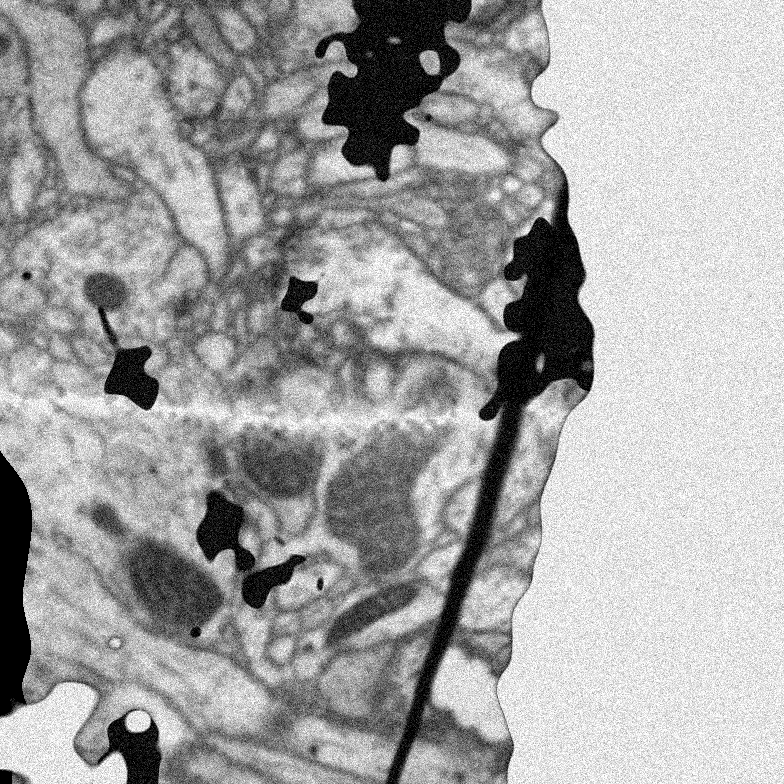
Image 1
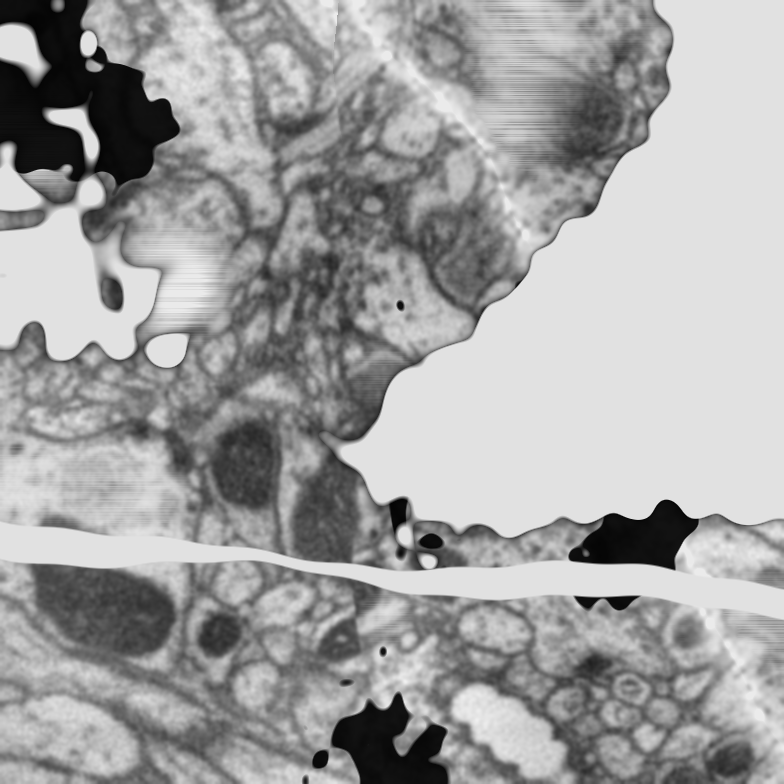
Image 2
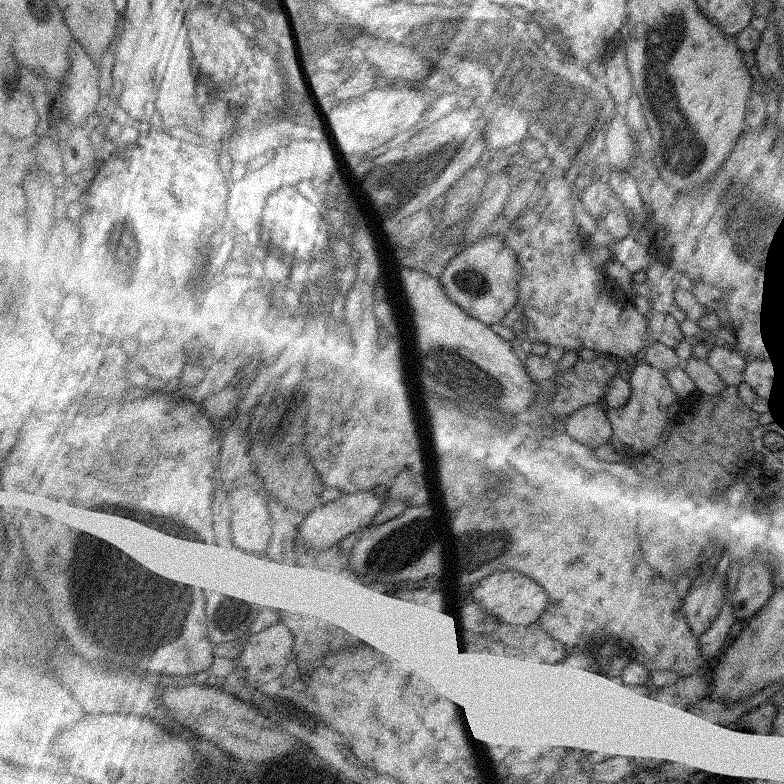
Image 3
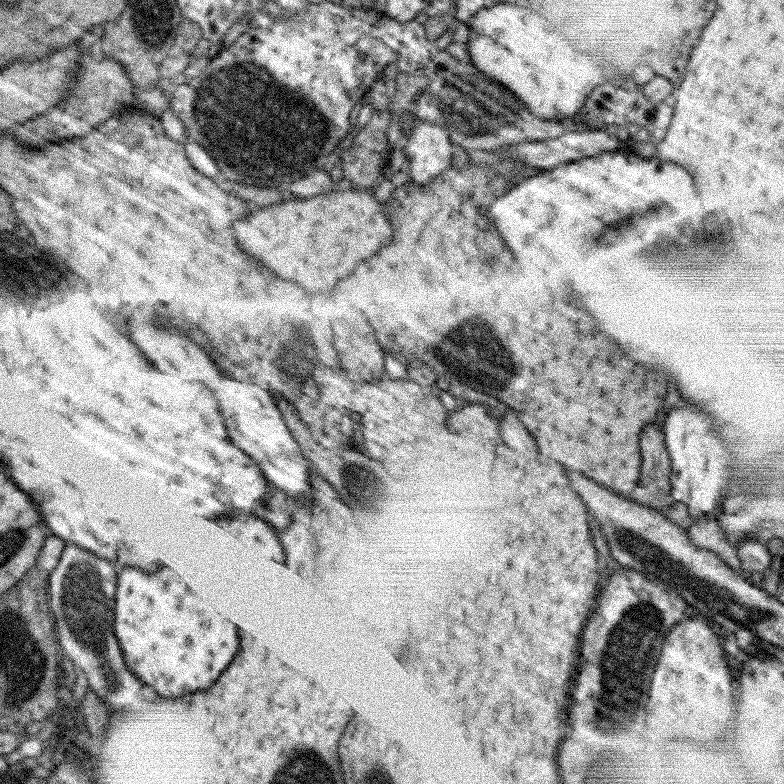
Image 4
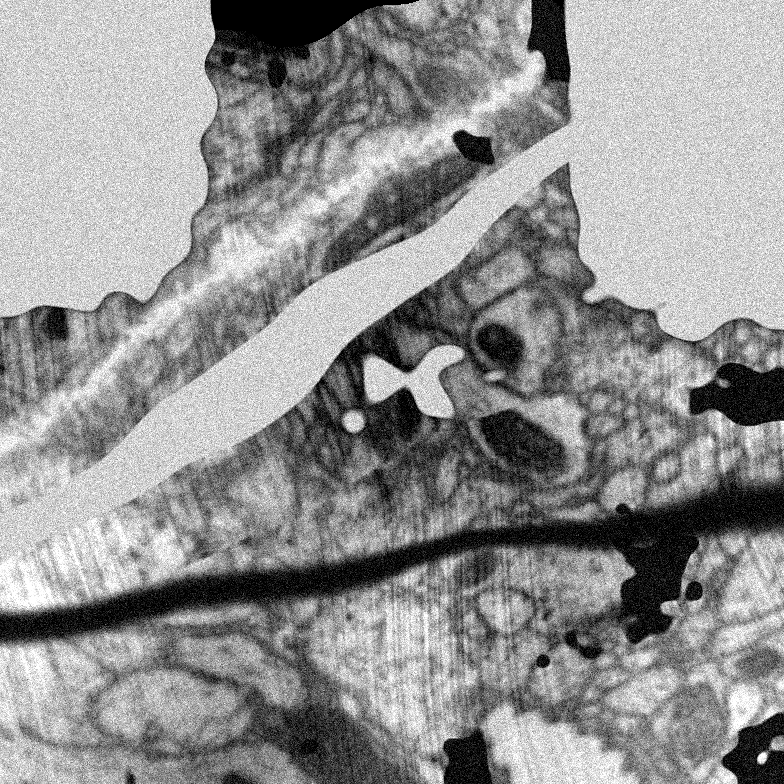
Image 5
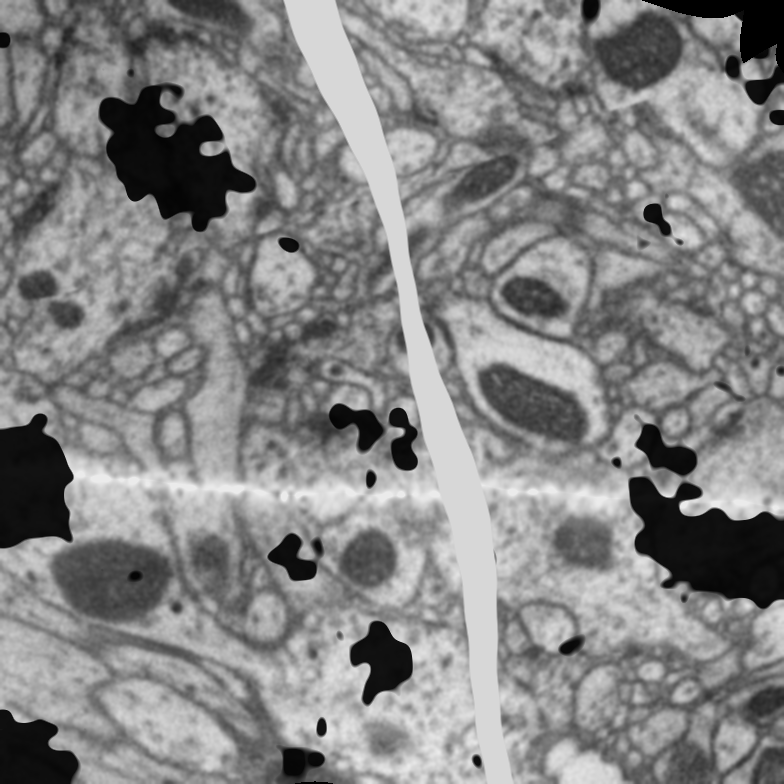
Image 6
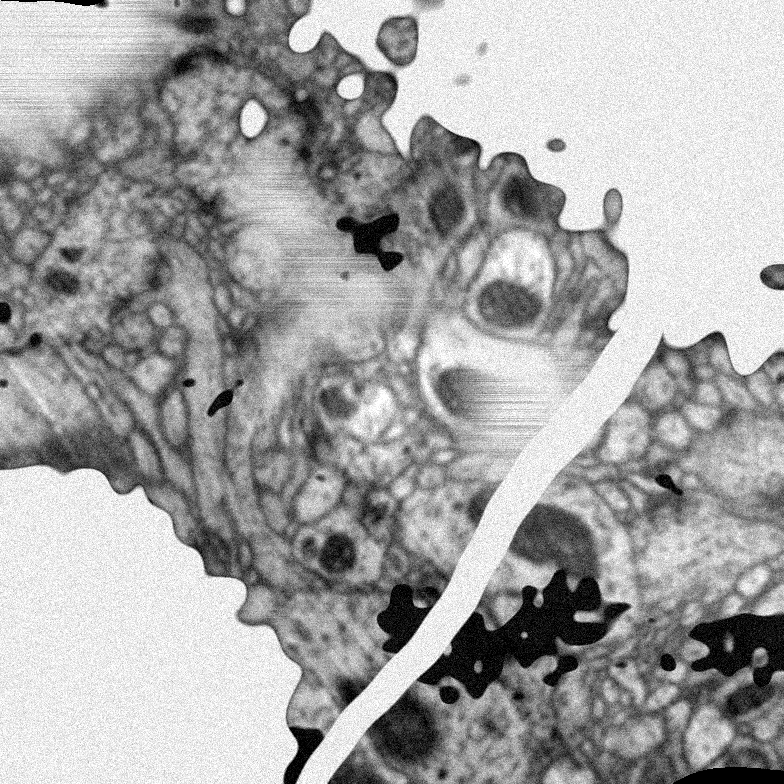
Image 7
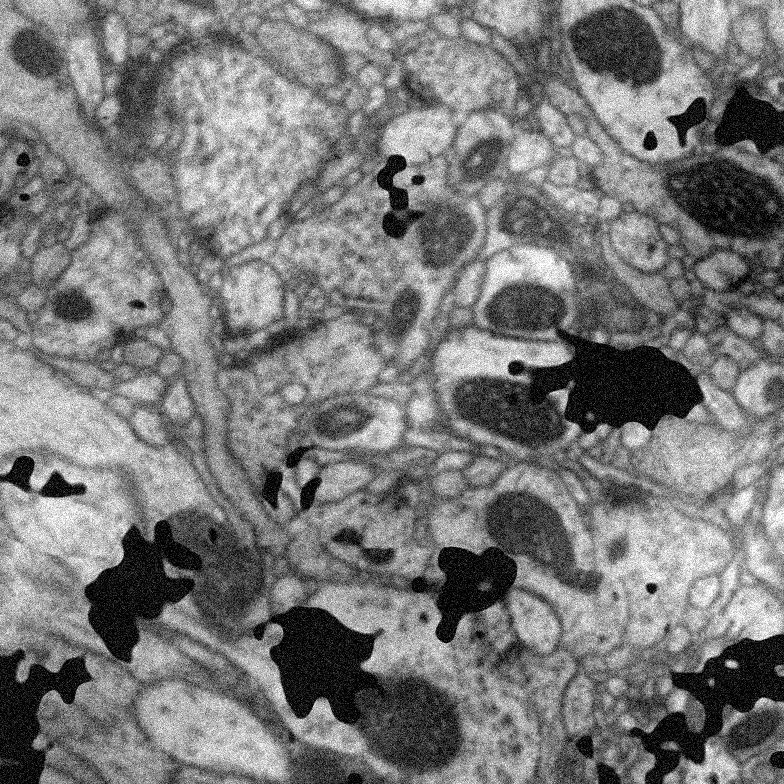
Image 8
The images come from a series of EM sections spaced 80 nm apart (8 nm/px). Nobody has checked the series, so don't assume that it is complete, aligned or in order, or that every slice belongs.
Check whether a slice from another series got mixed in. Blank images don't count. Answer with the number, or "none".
4

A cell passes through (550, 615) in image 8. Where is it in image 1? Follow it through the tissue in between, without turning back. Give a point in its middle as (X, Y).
(492, 601)

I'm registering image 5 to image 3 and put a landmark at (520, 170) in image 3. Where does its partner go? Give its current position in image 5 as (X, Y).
(538, 232)

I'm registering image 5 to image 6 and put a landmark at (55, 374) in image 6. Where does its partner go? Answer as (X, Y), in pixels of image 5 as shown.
(34, 393)

